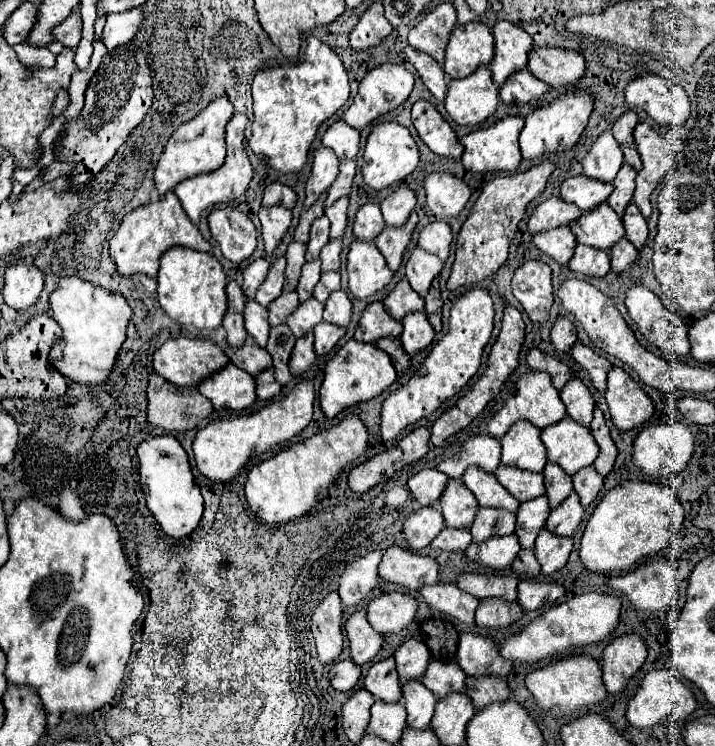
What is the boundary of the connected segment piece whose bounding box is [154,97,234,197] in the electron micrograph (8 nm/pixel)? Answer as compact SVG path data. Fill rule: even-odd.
M218 97L214 101L210 101L206 105L206 109L202 109L196 117L192 117L192 121L182 123L172 137L168 139L156 171L154 171L154 181L156 181L156 189L160 193L160 197L174 189L174 185L178 185L180 181L200 175L200 173L208 173L218 169L224 163L226 157L226 143L224 143L224 127L230 121L230 117L234 115L234 107L230 103L228 97Z

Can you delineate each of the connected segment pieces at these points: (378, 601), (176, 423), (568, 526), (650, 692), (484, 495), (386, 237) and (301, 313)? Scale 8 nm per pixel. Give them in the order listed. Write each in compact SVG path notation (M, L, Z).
M390 591L374 597L368 603L366 611L368 611L370 625L378 633L390 635L406 629L414 621L416 609L418 609L418 603L412 595Z
M152 373L148 377L148 423L158 425L162 429L166 429L168 433L178 433L178 431L188 431L198 427L198 423L202 419L206 419L212 413L212 403L198 393L196 387L176 387L170 385L164 377L160 377L158 373Z
M572 493L568 499L562 501L562 505L558 505L556 509L550 511L550 515L546 519L546 527L552 529L552 533L556 533L556 535L572 537L582 521L582 515L584 515L584 509L580 505L580 497L576 493Z
M654 669L654 671L648 671L644 675L636 695L628 701L626 719L630 721L630 725L634 725L638 729L644 729L644 727L656 725L662 719L686 721L694 713L694 709L696 709L694 693L690 691L690 687L686 683L682 683L676 677L676 671L672 671L672 669Z
M472 465L470 469L466 469L462 481L474 493L482 507L502 507L516 513L520 503L498 483L494 473L486 473L480 467Z
M410 213L408 221L404 225L400 225L400 227L384 227L382 233L374 239L378 251L384 255L386 263L388 263L388 267L392 271L396 271L398 265L402 263L404 249L410 243L410 235L412 235L416 223L418 223L418 215Z
M314 297L306 299L304 303L300 303L290 315L288 315L288 321L286 325L292 329L292 333L296 337L302 337L304 333L312 331L320 321L322 321L322 303L318 303Z

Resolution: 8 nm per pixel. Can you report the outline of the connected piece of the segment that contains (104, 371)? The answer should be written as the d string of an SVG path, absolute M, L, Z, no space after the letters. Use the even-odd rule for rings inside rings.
M70 275L62 277L50 293L50 309L52 317L62 327L62 337L50 349L50 361L70 381L82 381L88 385L104 383L112 373L132 317L132 309L126 299L120 293Z

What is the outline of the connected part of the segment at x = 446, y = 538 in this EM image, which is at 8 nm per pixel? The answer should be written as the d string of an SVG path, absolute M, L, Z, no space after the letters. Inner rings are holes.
M444 527L436 541L432 541L430 545L434 549L448 549L448 551L464 551L468 547L468 543L472 543L472 535L470 531L464 527L464 529L450 529L450 527Z

